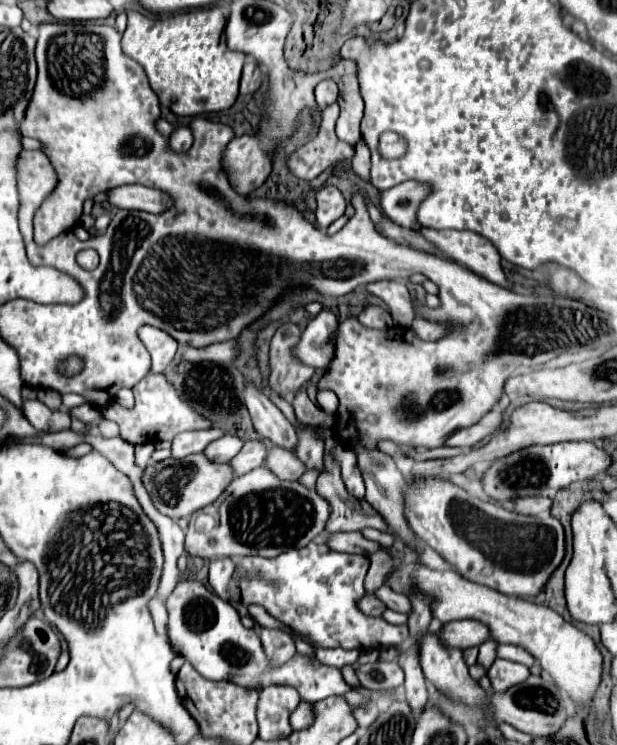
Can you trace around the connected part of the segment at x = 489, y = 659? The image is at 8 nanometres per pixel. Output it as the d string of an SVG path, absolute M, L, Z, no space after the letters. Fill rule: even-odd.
M488 640L488 642L484 642L484 644L480 646L478 662L480 662L484 668L490 668L490 666L492 666L492 662L494 662L494 658L496 658L496 646L498 646L498 642L494 642L494 640Z

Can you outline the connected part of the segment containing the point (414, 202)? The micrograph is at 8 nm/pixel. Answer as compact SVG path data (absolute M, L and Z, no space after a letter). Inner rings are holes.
M402 182L386 192L382 192L382 208L384 214L388 218L392 218L392 222L396 222L398 226L404 228L412 228L412 230L420 230L420 222L416 218L418 212L418 204L424 202L424 198L430 194L430 186L426 182Z

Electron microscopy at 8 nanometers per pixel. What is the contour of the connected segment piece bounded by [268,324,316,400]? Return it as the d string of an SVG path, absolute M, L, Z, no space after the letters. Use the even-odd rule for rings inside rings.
M285 324L276 330L272 342L270 342L270 376L268 376L268 388L282 396L292 398L312 376L316 370L310 366L300 364L292 356L294 344L300 340L301 331L295 324Z

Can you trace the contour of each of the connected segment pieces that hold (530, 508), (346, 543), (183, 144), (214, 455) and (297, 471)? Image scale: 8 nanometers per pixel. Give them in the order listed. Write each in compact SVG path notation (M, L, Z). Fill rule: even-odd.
M528 496L528 498L518 498L512 506L514 512L518 514L530 514L530 516L536 516L540 512L548 512L552 506L552 502L544 496Z
M340 532L340 534L334 534L334 536L330 536L326 540L326 546L330 546L332 550L338 550L338 552L362 554L362 556L370 556L370 554L374 554L380 548L378 542L366 540L360 532Z
M186 126L176 128L176 130L172 132L172 136L168 138L168 142L170 142L172 150L176 150L176 152L188 152L190 146L192 146L192 134L190 134L190 128L186 128Z
M226 434L224 438L218 438L216 442L210 442L204 450L204 454L208 454L208 458L212 458L212 462L230 462L242 448L242 440L236 436Z
M278 446L270 448L264 466L282 480L298 480L306 472L304 464L296 456L292 456L292 452L282 450Z

